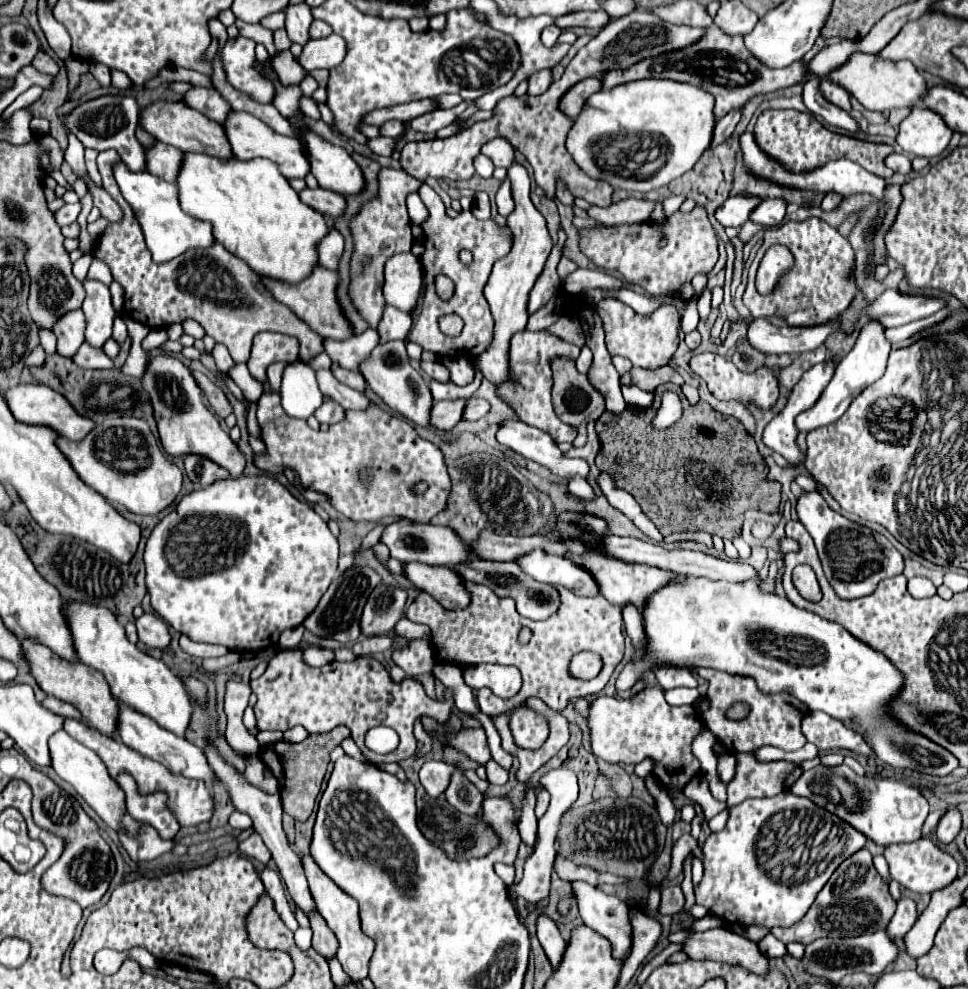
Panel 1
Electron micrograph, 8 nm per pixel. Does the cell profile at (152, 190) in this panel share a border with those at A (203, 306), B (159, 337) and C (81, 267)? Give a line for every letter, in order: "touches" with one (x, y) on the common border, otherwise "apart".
A: touches (141, 228)
B: apart
C: apart

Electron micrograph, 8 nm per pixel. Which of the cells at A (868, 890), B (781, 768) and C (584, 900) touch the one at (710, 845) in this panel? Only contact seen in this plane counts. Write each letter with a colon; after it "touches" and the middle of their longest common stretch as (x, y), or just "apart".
A: touches (819, 892)
B: touches (757, 797)
C: apart

